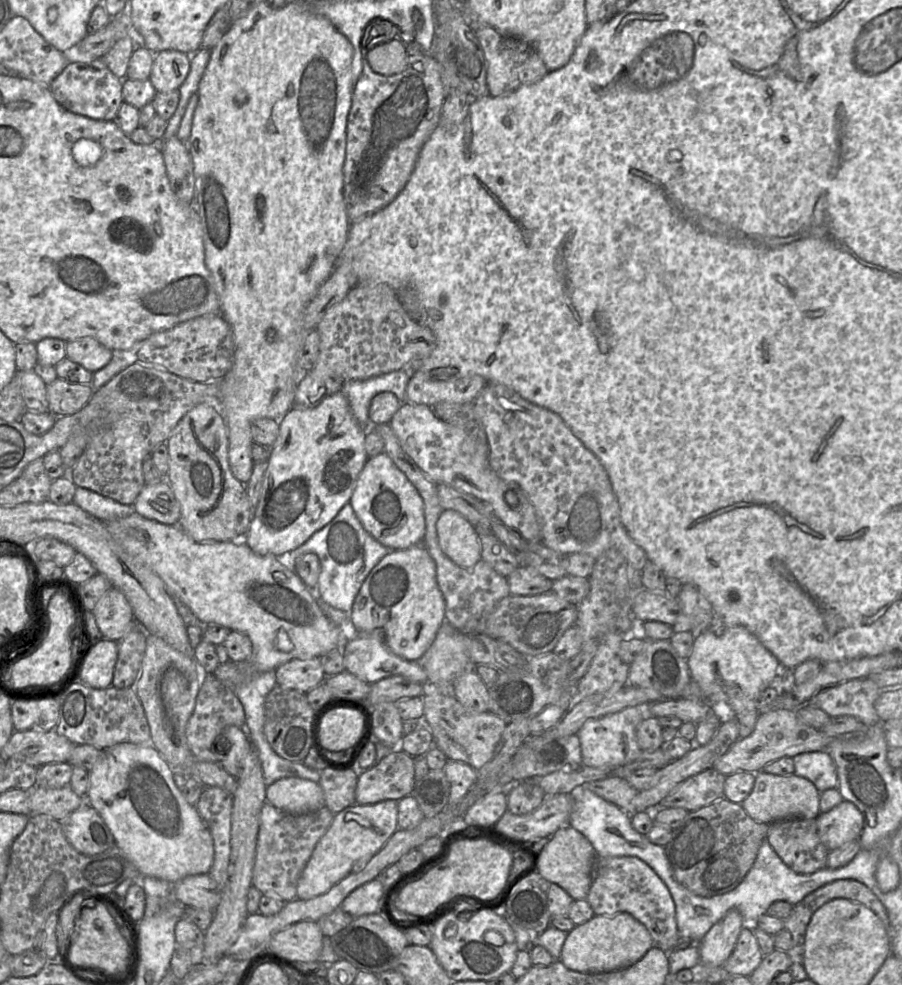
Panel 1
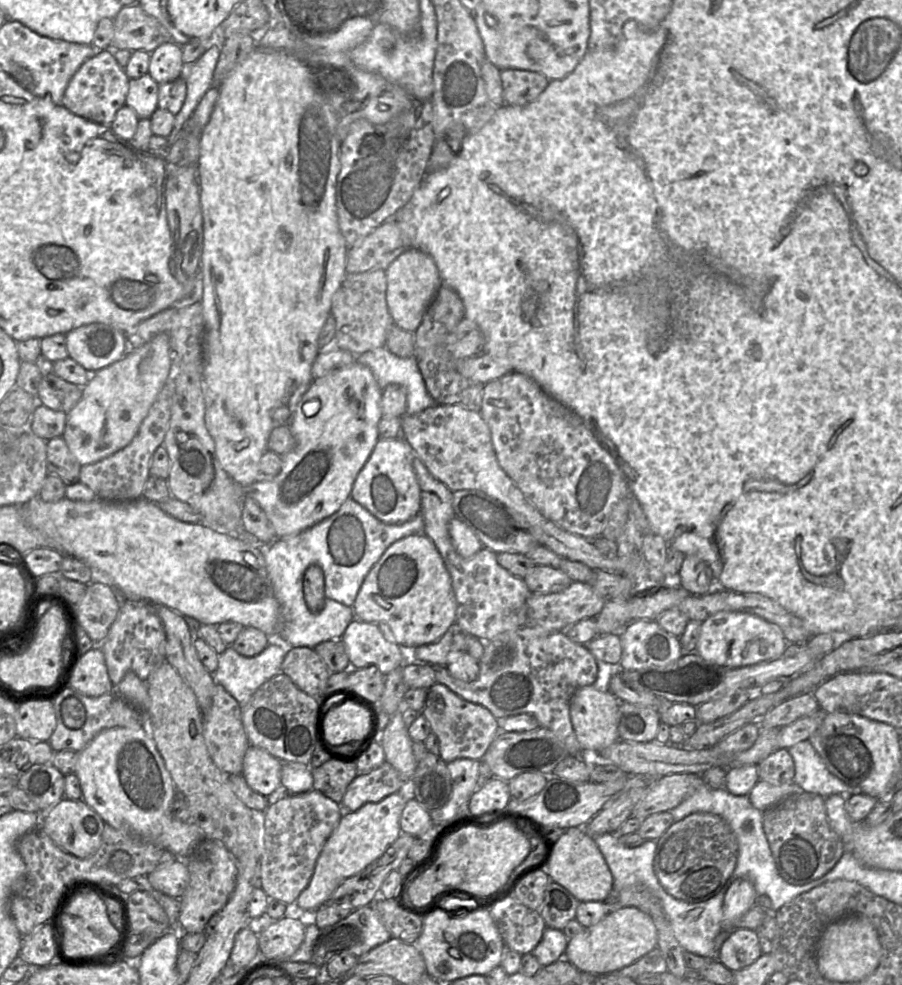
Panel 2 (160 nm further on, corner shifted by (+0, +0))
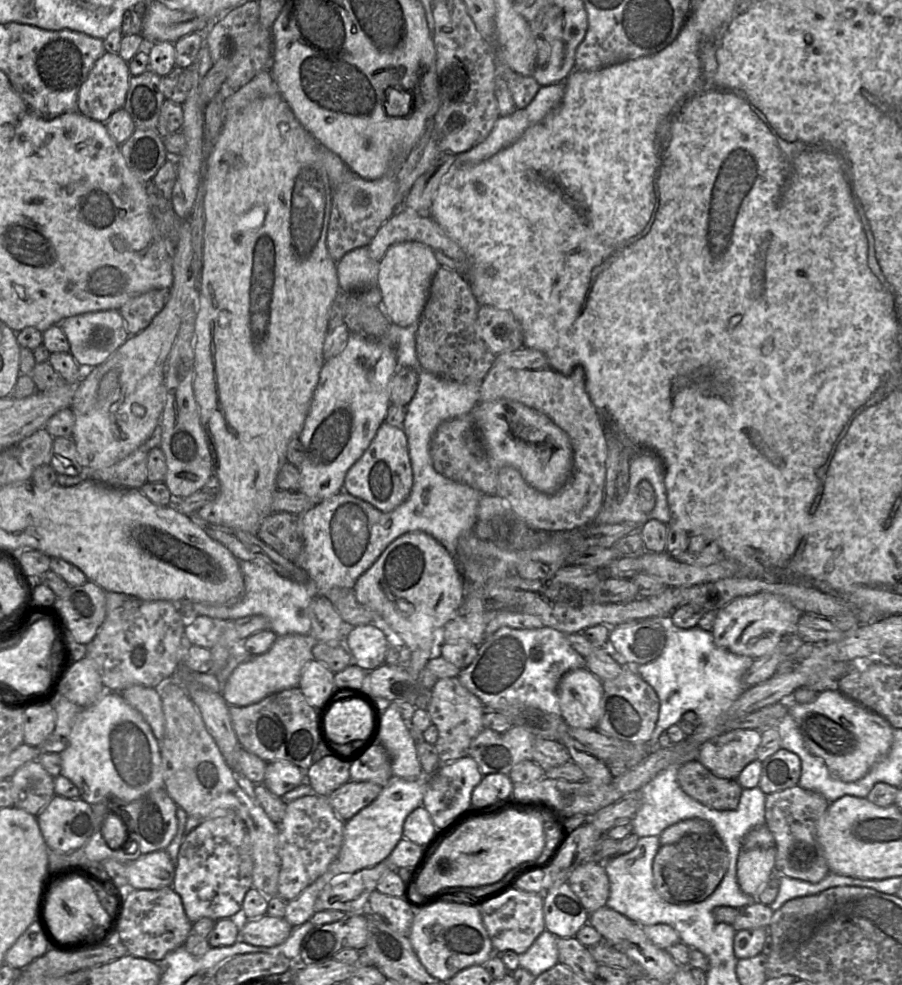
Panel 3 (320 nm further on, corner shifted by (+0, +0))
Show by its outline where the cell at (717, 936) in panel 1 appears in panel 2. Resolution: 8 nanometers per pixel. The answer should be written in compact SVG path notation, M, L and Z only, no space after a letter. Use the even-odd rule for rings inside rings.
M745 878L736 879L724 899L722 930L736 929L737 922L755 903L757 893L753 883Z

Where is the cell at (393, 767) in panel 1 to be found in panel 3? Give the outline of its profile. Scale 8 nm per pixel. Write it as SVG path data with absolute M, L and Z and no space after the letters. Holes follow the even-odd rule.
M349 781L327 796L327 800L335 814L346 822L372 803L382 789L373 782Z

